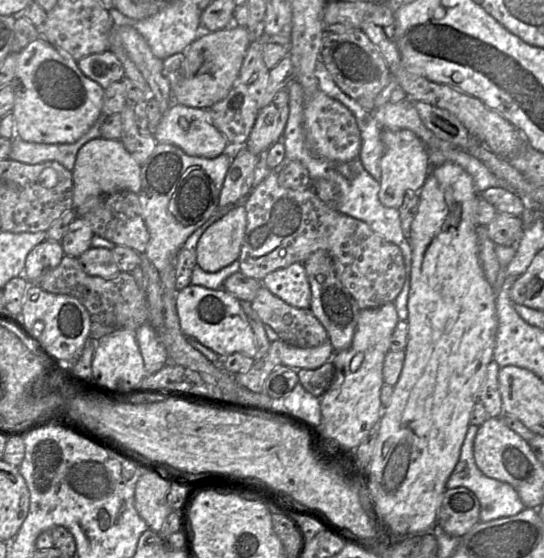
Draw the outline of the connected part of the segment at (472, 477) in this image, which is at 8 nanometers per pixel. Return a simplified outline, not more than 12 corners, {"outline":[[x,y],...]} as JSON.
{"outline":[[470,424],[447,489],[466,487],[480,502],[481,522],[526,507],[508,483],[477,467]]}

